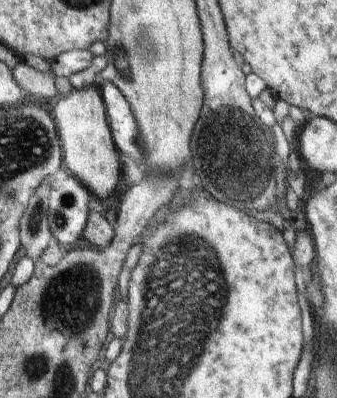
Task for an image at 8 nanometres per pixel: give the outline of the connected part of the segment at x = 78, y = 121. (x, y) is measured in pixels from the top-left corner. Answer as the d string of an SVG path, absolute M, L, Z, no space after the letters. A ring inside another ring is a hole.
M88 87L83 91L73 89L65 100L59 101L53 109L54 118L58 123L62 136L67 165L71 167L71 174L83 180L91 191L99 197L99 201L109 199L119 183L119 155L115 149L114 139L109 131L109 119L106 114L106 104L99 89Z

